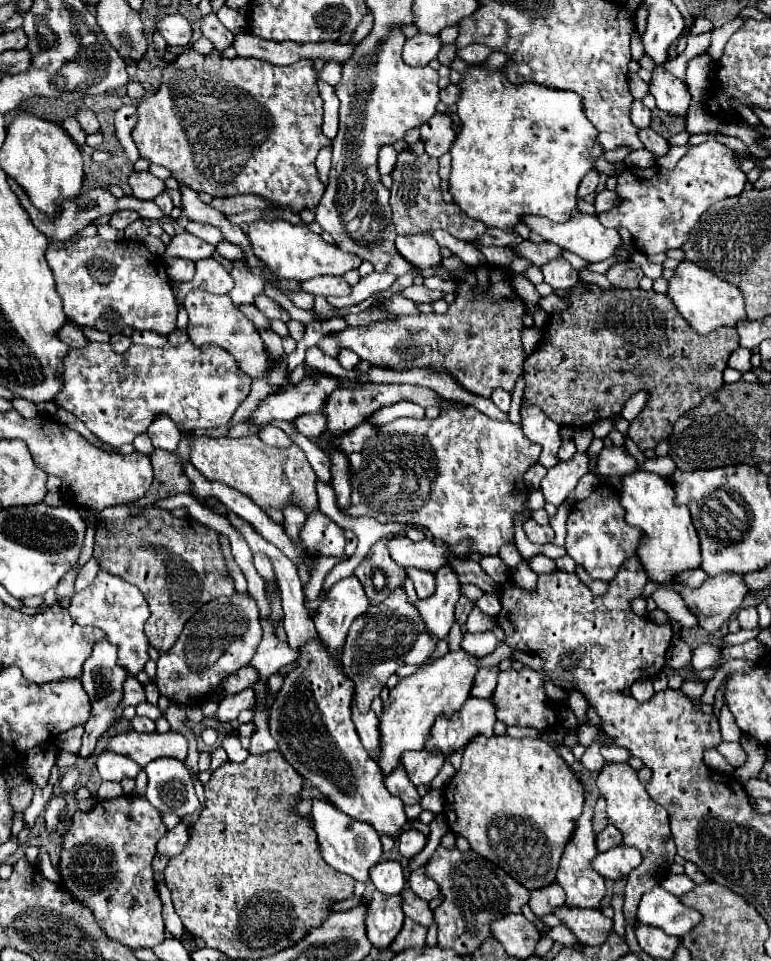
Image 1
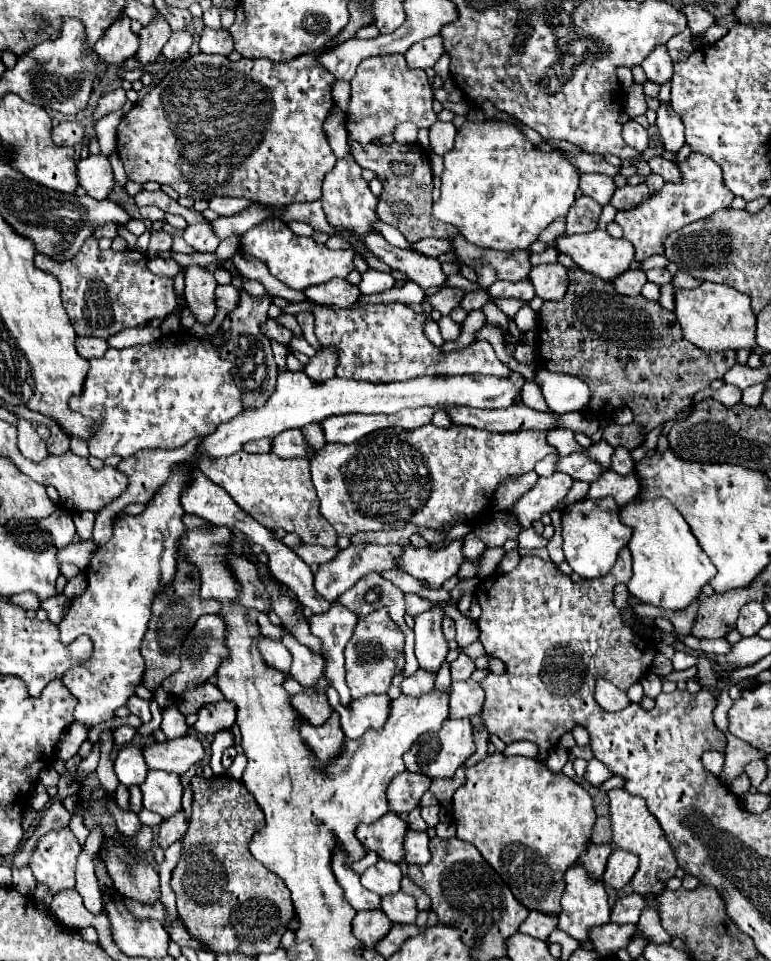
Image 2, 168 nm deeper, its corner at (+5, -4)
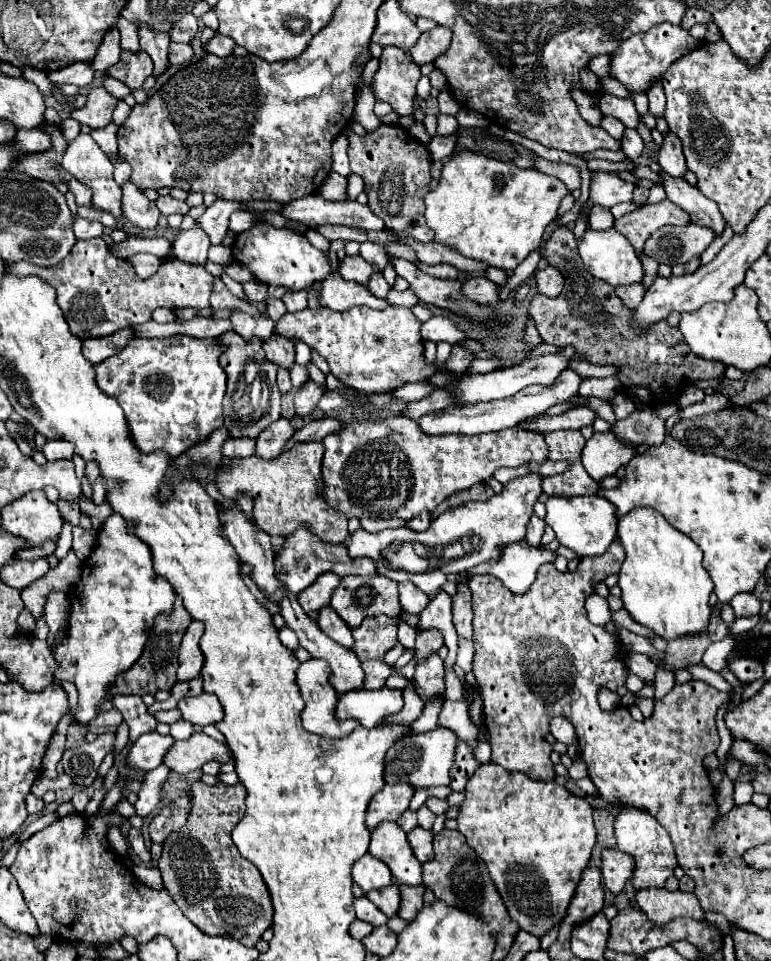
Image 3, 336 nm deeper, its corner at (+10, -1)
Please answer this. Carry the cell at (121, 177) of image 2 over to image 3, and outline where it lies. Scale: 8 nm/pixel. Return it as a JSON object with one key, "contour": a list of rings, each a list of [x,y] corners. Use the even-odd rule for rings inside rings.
{"contour":[[[133,183],[123,185],[123,203],[121,203],[123,215],[135,223],[139,229],[153,229],[157,227],[159,209],[153,201],[149,201],[141,189],[133,187]]]}

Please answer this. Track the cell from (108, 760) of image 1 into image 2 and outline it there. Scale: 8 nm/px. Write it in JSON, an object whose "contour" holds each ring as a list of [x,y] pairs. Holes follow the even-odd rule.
{"contour":[[[140,744],[124,746],[114,762],[114,770],[124,786],[130,788],[134,784],[142,784],[148,774],[148,766],[144,762],[144,748]]]}

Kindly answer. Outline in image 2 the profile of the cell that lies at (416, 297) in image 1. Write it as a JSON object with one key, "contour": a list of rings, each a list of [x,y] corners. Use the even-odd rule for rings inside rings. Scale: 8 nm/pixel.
{"contour":[[[442,288],[438,294],[434,294],[434,296],[428,296],[426,300],[436,308],[436,310],[440,310],[444,316],[446,314],[450,314],[450,310],[452,308],[456,308],[458,304],[460,304],[460,300],[464,298],[464,290],[460,290],[460,288]]]}

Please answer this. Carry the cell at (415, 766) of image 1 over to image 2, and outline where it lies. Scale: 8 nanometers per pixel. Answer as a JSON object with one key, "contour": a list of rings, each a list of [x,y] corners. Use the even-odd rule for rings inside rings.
{"contour":[[[410,772],[398,774],[398,778],[390,782],[390,790],[386,790],[390,812],[408,814],[420,804],[420,798],[428,788],[430,778],[422,778],[422,774],[410,774]]]}

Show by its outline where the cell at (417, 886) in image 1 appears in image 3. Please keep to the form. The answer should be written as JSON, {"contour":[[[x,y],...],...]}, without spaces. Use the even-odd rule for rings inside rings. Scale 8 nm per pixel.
{"contour":[[[399,885],[401,891],[401,909],[399,915],[407,921],[413,921],[417,917],[417,913],[423,907],[423,885]]]}

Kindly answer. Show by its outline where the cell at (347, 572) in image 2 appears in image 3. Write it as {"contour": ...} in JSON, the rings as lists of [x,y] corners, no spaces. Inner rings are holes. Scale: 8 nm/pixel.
{"contour":[[[321,575],[311,583],[305,591],[299,593],[299,603],[305,611],[319,611],[323,605],[329,605],[329,599],[333,591],[339,587],[341,577],[339,575]]]}

